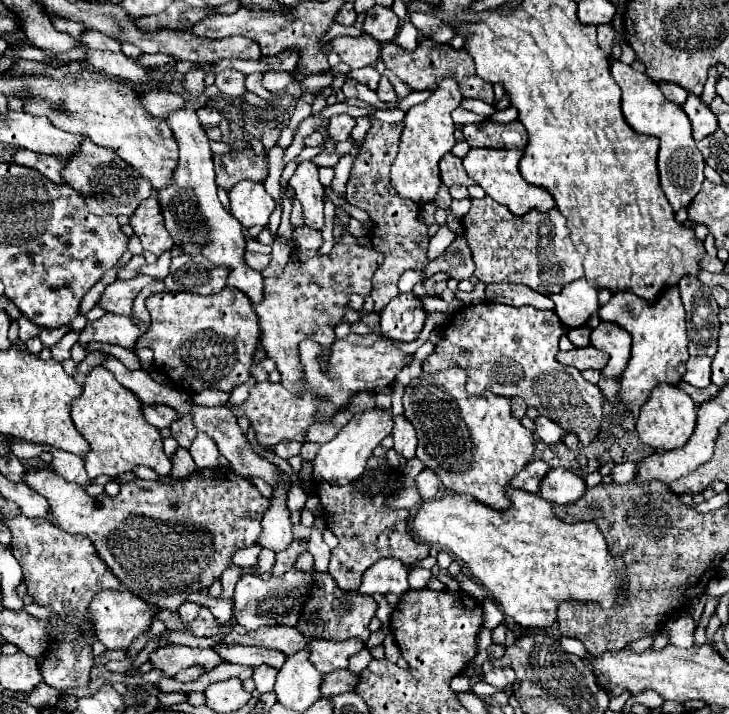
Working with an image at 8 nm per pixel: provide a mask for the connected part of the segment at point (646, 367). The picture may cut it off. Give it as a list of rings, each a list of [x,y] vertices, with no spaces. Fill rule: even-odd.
[[[669,288],[665,296],[657,304],[645,304],[645,300],[631,296],[627,292],[613,294],[609,304],[605,304],[599,310],[601,320],[613,320],[615,324],[621,324],[631,336],[633,336],[633,354],[629,358],[629,364],[625,372],[619,378],[619,392],[617,398],[621,400],[621,406],[615,408],[617,416],[611,420],[611,426],[623,424],[623,414],[631,414],[639,410],[651,390],[663,382],[677,386],[683,380],[685,364],[689,360],[687,354],[687,328],[685,328],[685,310],[681,304],[679,288]]]

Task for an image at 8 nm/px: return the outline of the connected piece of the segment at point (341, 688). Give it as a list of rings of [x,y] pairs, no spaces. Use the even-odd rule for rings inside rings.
[[[337,670],[337,672],[331,672],[329,676],[325,676],[321,692],[325,698],[343,694],[343,692],[351,692],[351,690],[355,690],[357,682],[359,682],[359,674],[355,674],[351,670]]]

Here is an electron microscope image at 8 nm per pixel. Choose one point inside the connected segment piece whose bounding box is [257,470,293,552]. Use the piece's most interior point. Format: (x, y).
(277, 535)

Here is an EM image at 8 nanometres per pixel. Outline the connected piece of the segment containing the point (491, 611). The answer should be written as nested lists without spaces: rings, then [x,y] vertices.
[[[485,597],[483,606],[483,626],[493,630],[499,624],[501,624],[503,620],[503,613],[498,609],[496,604],[492,603],[490,597]]]

